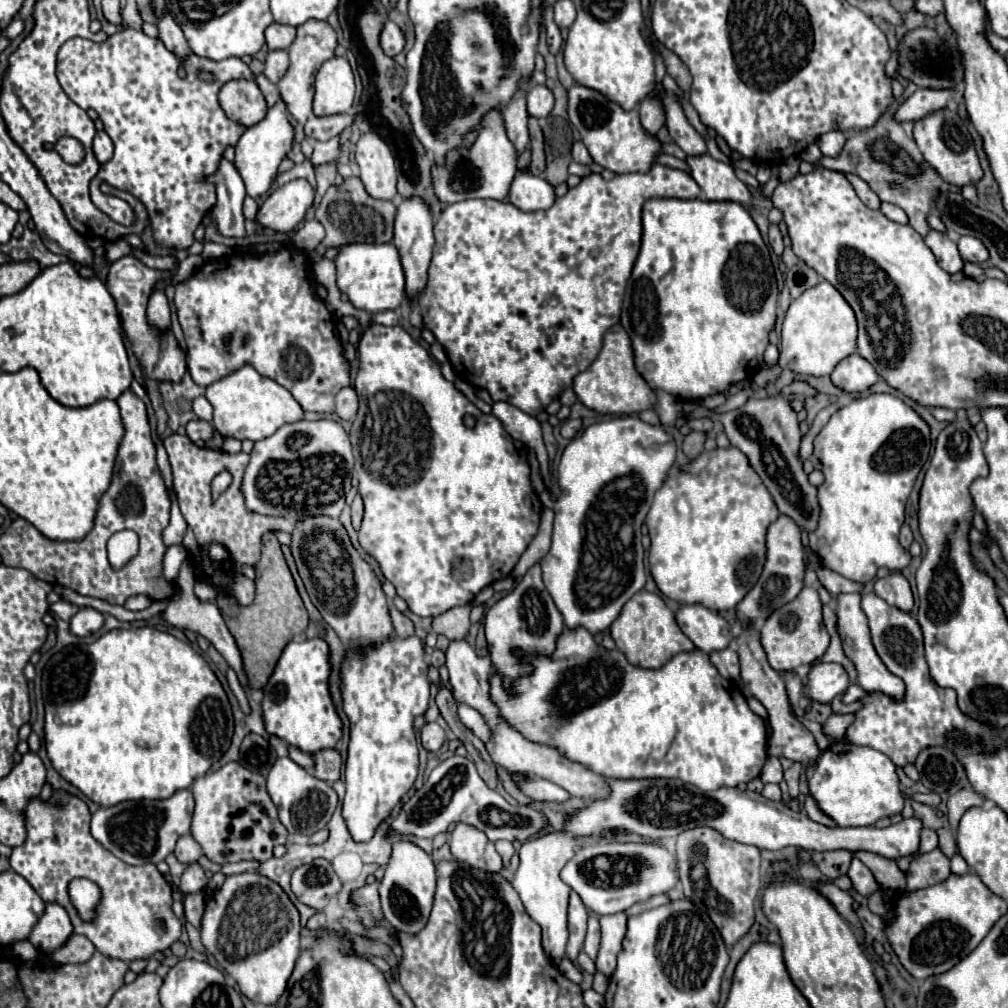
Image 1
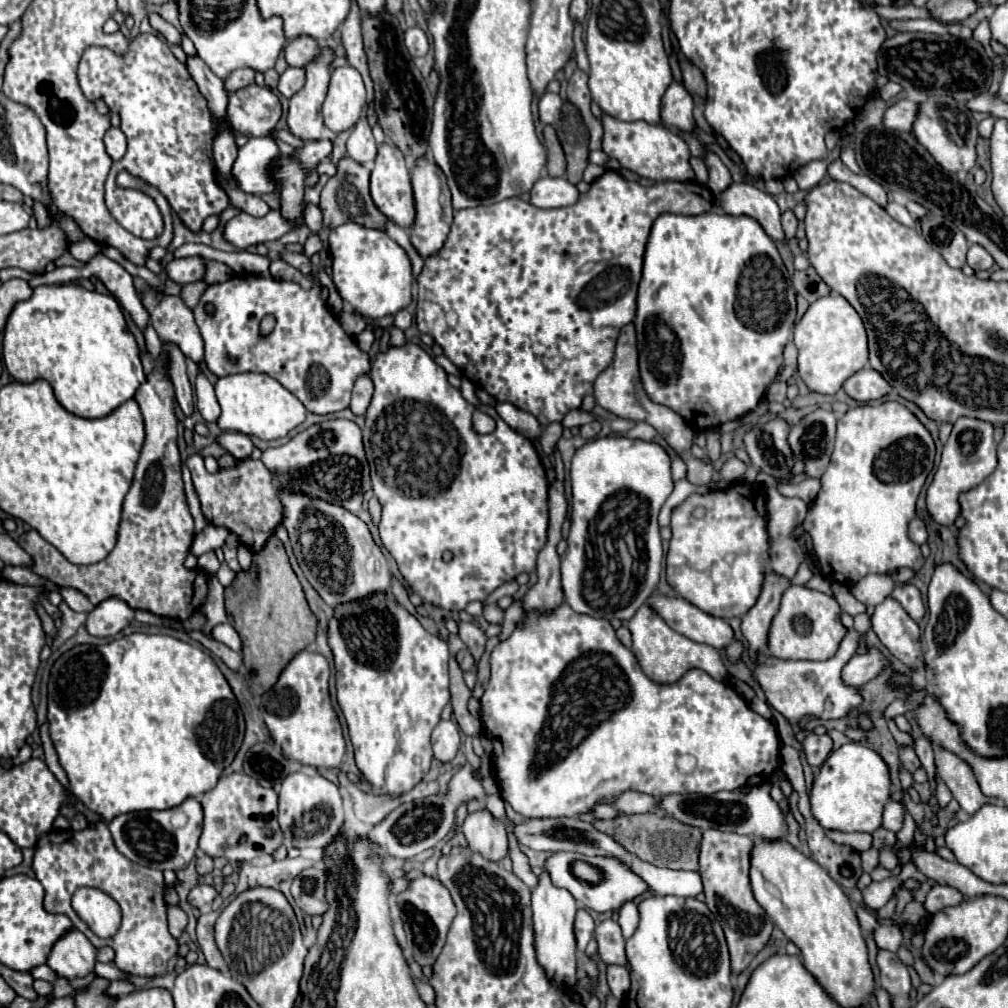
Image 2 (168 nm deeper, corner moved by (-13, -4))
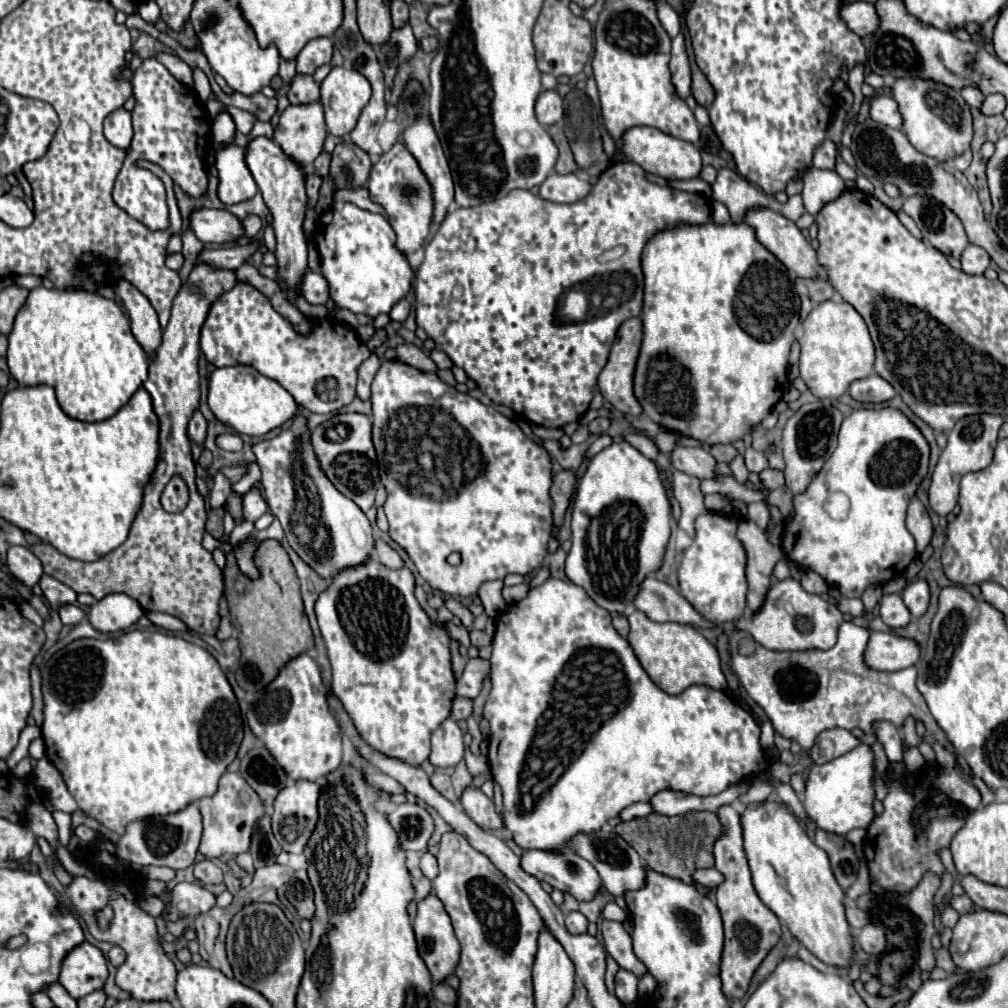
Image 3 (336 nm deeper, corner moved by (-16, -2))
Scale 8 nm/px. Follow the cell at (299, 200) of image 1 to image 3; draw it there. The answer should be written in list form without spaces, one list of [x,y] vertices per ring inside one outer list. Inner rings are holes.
[[[202,209],[190,217],[192,231],[204,243],[232,243],[244,237],[244,223],[226,209]]]

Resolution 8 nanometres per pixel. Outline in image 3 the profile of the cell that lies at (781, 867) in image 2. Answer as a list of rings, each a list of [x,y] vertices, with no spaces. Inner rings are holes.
[[[766,801],[762,805],[748,807],[742,813],[742,831],[744,831],[744,851],[748,855],[748,863],[750,863],[750,871],[752,871],[752,883],[754,883],[758,897],[764,901],[764,905],[768,909],[772,909],[776,913],[776,917],[788,925],[790,933],[822,963],[848,969],[854,959],[854,941],[856,939],[852,935],[852,927],[846,919],[846,911],[844,911],[844,903],[842,903],[844,891],[840,889],[838,881],[834,879],[828,855],[810,841],[804,827],[798,823],[794,813],[786,809],[784,803]]]

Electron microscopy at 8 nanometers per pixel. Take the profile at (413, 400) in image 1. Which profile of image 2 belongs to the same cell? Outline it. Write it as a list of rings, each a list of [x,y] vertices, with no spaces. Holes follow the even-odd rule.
[[[407,343],[405,347],[391,347],[385,353],[379,353],[377,359],[373,361],[371,367],[371,379],[375,383],[375,393],[373,399],[369,403],[367,409],[367,421],[363,427],[363,443],[365,443],[365,453],[371,465],[371,481],[373,481],[373,491],[383,507],[381,513],[381,521],[379,521],[379,535],[381,541],[385,545],[385,549],[395,557],[401,575],[405,577],[405,581],[411,585],[411,589],[415,593],[419,593],[425,601],[445,609],[445,611],[461,611],[467,607],[467,603],[471,601],[485,601],[489,593],[493,593],[499,585],[513,581],[519,573],[531,573],[535,569],[535,561],[537,555],[541,551],[541,547],[545,545],[547,539],[547,521],[549,521],[549,513],[547,513],[547,477],[545,477],[545,469],[539,461],[539,455],[533,447],[533,443],[523,437],[521,433],[517,433],[515,429],[511,429],[495,411],[495,431],[489,435],[479,435],[473,431],[471,427],[471,415],[475,411],[475,407],[471,403],[467,403],[463,399],[463,395],[459,393],[459,389],[451,387],[447,381],[447,373],[441,371],[441,367],[437,367],[437,363],[433,363],[433,357],[429,357],[419,345]],[[443,551],[451,551],[453,553],[453,561],[445,563],[441,559]]]

